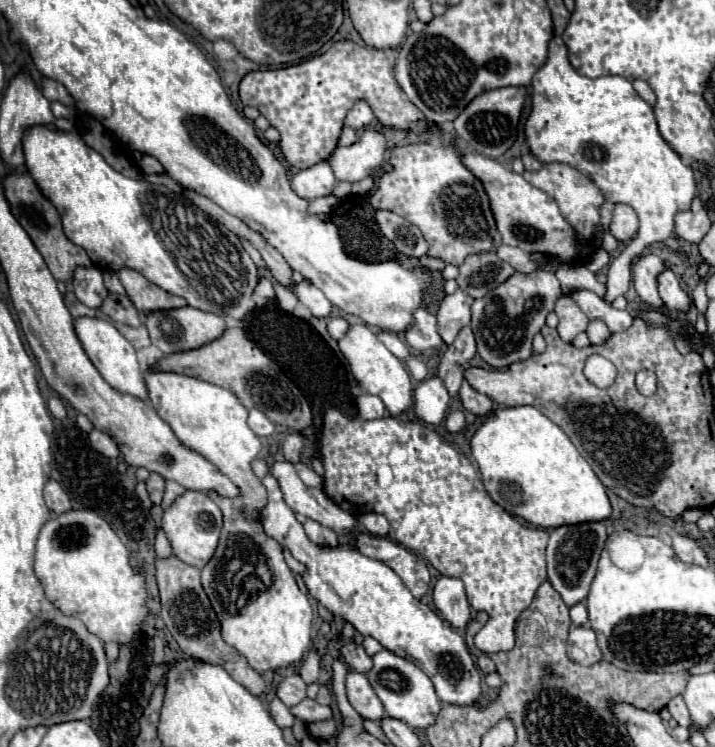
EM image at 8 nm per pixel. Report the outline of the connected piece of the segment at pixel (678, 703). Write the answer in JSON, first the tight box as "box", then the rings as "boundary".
{"box":[667,695,693,729],"boundary":[[[677,695],[675,699],[671,699],[669,705],[667,705],[667,709],[669,709],[669,713],[673,715],[673,719],[675,719],[681,727],[687,727],[687,729],[693,727],[693,721],[691,721],[691,717],[689,717],[689,711],[687,711],[681,695]]]}

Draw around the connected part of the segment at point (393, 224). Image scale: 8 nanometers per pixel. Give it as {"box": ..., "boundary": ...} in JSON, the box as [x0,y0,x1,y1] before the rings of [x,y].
{"box":[375,211,429,257],"boundary":[[[377,211],[375,215],[381,233],[393,241],[397,251],[409,257],[425,257],[429,251],[429,245],[425,237],[421,235],[419,227],[409,223],[407,219],[399,217],[393,211]]]}

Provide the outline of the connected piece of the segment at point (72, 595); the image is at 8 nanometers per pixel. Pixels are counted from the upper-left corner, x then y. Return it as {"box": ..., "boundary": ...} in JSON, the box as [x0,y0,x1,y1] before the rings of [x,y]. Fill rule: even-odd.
{"box":[35,509,147,643],"boundary":[[[71,509],[61,513],[57,519],[49,519],[37,539],[35,549],[35,577],[41,581],[45,589],[45,597],[61,609],[61,613],[77,617],[85,623],[85,627],[97,635],[101,641],[129,643],[139,629],[139,623],[147,615],[145,607],[145,585],[139,569],[133,569],[127,561],[127,549],[121,539],[113,533],[109,523],[93,511]]]}

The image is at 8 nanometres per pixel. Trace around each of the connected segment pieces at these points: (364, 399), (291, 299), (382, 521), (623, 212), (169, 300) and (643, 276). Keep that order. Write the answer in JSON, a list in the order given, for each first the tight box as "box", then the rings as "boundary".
[{"box":[357,393,387,419],"boundary":[[[371,393],[357,395],[357,409],[359,409],[361,419],[381,419],[381,417],[387,415],[383,401],[377,395],[371,395]]]},{"box":[275,285,297,311],"boundary":[[[275,285],[275,291],[277,291],[277,301],[279,301],[279,307],[283,309],[283,311],[293,311],[295,309],[295,305],[297,305],[297,297],[295,297],[295,293],[291,291],[291,289],[287,289],[287,287],[283,287],[283,285]]]},{"box":[359,513,389,537],"boundary":[[[365,513],[359,517],[359,523],[365,531],[369,531],[371,535],[377,535],[377,537],[387,537],[387,531],[389,531],[389,521],[379,515],[379,513]]]},{"box":[609,203,639,243],"boundary":[[[617,203],[615,209],[613,209],[613,221],[609,225],[609,231],[611,235],[625,243],[625,241],[631,241],[635,237],[639,229],[639,221],[637,221],[637,213],[629,207],[629,205],[621,205]]]},{"box":[119,269,187,313],"boundary":[[[121,269],[119,279],[121,279],[123,287],[127,289],[127,295],[139,313],[153,313],[153,311],[161,311],[161,309],[179,309],[179,307],[187,305],[185,299],[169,295],[167,291],[149,283],[141,273],[137,273],[133,269]]]},{"box":[633,255,663,309],"boundary":[[[641,255],[633,261],[633,285],[639,297],[653,309],[661,309],[663,301],[657,293],[657,275],[663,271],[663,261],[655,255]]]}]

